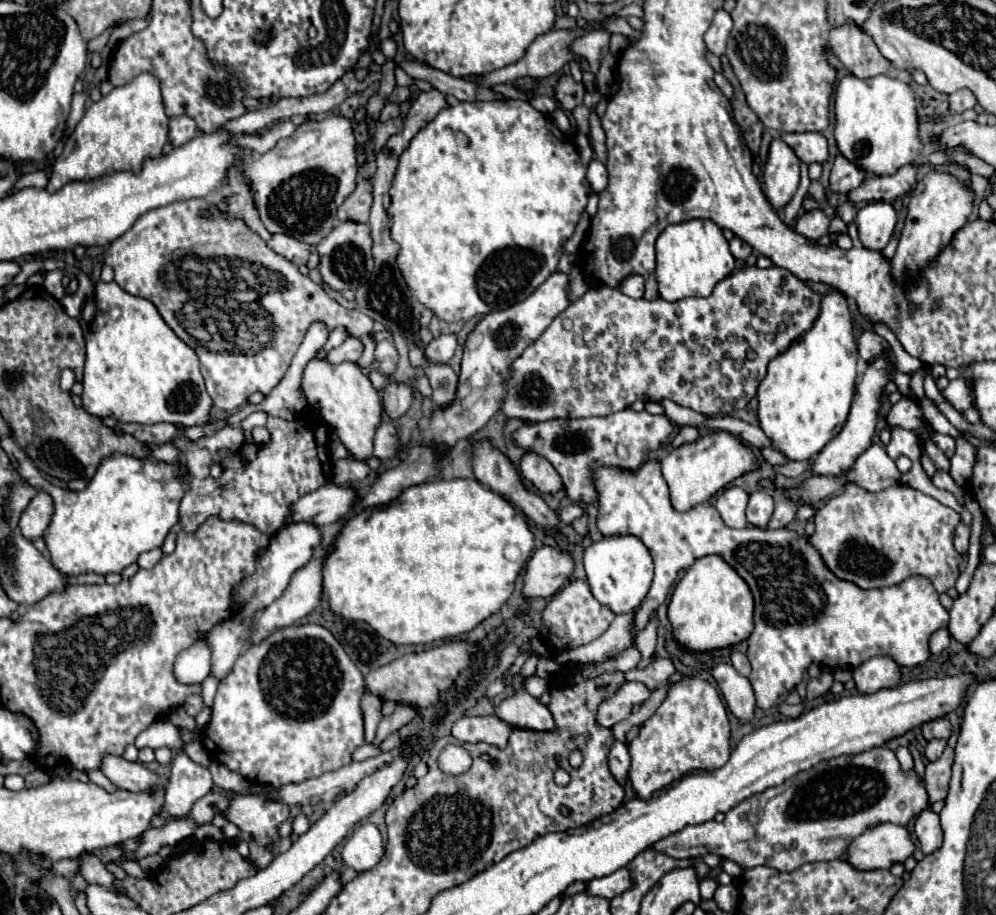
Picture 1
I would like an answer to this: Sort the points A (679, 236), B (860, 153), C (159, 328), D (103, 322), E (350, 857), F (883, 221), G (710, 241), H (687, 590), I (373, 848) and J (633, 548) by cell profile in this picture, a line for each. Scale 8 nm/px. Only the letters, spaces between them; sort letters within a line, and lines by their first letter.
A G
B
C D
E I
F
H
J

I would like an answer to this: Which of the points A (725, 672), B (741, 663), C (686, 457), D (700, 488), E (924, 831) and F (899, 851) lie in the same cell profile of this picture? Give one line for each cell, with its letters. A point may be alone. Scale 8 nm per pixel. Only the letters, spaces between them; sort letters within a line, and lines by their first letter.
A
B
C D
E
F

